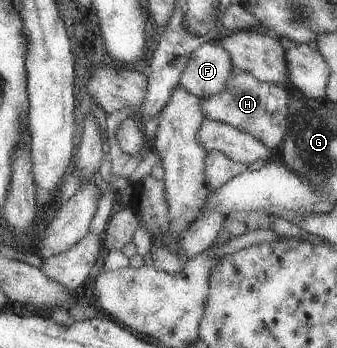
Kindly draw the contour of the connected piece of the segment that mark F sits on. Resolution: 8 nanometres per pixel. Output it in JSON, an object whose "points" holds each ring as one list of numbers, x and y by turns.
{"points":[[209,41,191,53,179,86,199,99,218,95,227,88,233,68,229,53]]}

